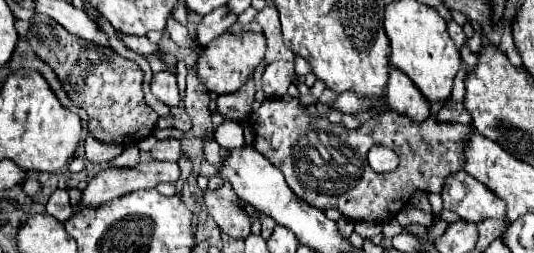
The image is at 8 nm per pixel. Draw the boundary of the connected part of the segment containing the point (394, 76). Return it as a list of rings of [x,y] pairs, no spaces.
[[[398,68],[390,70],[386,86],[386,106],[394,112],[408,116],[414,122],[424,122],[430,116],[430,104]]]

